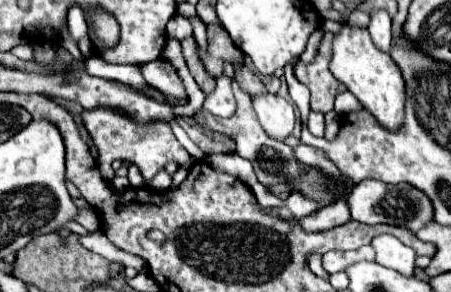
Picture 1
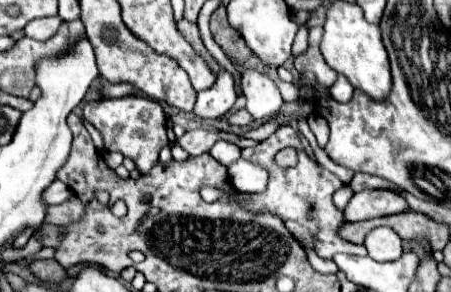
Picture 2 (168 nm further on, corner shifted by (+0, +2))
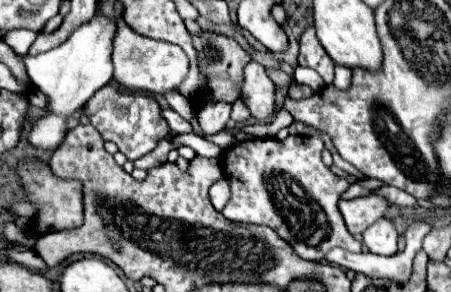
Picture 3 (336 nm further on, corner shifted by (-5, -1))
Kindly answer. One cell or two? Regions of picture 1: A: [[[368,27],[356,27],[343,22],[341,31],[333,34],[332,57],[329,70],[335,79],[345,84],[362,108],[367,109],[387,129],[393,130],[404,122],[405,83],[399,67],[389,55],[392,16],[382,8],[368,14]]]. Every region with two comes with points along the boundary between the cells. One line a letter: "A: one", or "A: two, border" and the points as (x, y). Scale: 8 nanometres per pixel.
A: two, border (367, 28), (370, 39), (381, 50), (388, 52)

